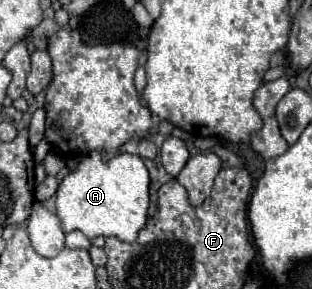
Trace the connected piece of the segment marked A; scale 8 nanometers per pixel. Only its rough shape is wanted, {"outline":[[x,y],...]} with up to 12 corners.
{"outline":[[84,155],[56,191],[64,233],[132,243],[150,175],[138,155]]}

